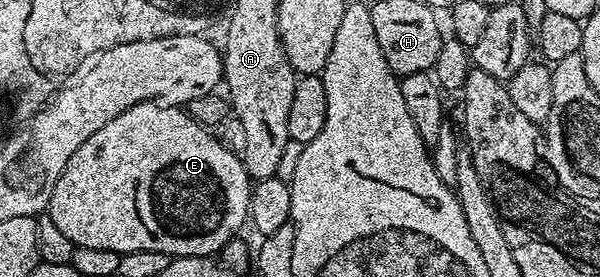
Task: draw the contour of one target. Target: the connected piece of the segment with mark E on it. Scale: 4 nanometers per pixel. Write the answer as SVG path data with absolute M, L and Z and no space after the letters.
M158 101L142 102L121 112L121 116L113 116L113 120L109 120L105 124L105 128L97 128L97 132L93 132L93 136L89 136L89 140L85 140L85 144L81 144L81 148L77 148L77 152L73 152L69 164L65 164L65 172L61 172L61 176L53 188L49 217L53 220L53 224L57 224L57 228L61 228L61 232L65 236L69 236L69 240L75 246L109 248L109 252L117 252L120 255L152 250L166 254L172 260L176 258L211 258L222 251L223 246L234 239L239 234L238 230L248 221L247 209L253 185L253 179L248 176L243 167L242 157L236 151L234 154L225 143L218 142L211 134L214 133L191 118L186 109L160 104Z

